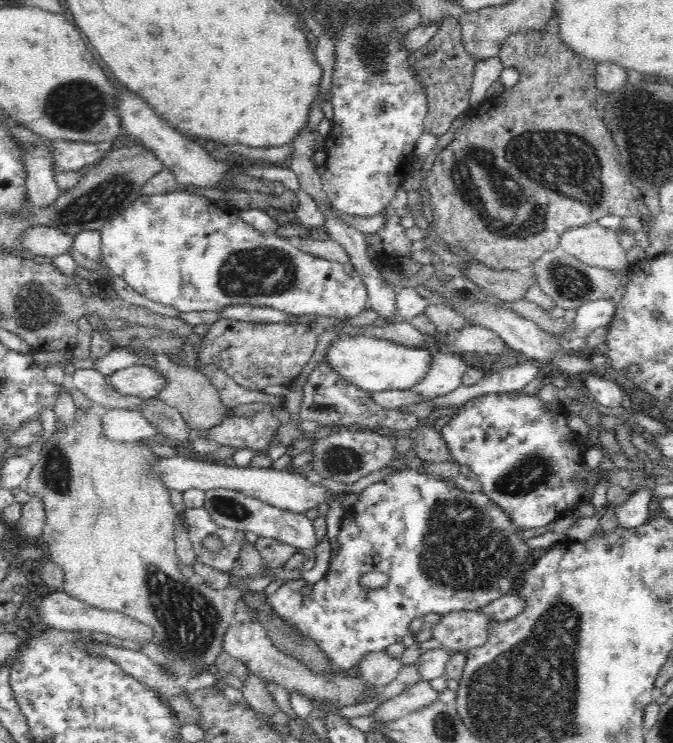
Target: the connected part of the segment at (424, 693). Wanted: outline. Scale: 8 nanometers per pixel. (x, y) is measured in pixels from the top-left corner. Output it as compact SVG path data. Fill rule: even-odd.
M420 680L399 695L381 702L374 713L377 718L393 721L437 703L440 701L438 694L440 691L432 688L428 681Z

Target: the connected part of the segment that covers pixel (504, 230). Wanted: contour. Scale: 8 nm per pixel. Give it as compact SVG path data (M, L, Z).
M557 5L554 12L552 12L552 16L544 22L542 28L520 28L520 30L516 30L514 34L511 34L504 41L498 55L502 59L505 68L514 68L519 72L518 84L515 84L512 88L506 88L500 96L484 99L484 102L479 104L478 114L472 120L467 121L464 126L458 128L454 133L453 140L437 154L432 167L425 173L420 172L413 176L408 176L401 186L406 192L418 192L418 194L422 194L426 190L426 194L430 196L430 210L432 210L432 222L434 223L432 228L434 232L444 242L459 245L480 263L497 271L526 270L542 255L560 249L559 242L564 233L575 228L587 227L592 223L596 223L603 216L616 214L623 217L641 216L639 205L641 194L636 186L628 182L628 177L618 167L616 162L616 143L614 143L609 128L603 122L600 110L598 110L598 103L596 102L597 86L595 83L595 70L598 60L576 52L563 40L561 37L560 11L561 8Z

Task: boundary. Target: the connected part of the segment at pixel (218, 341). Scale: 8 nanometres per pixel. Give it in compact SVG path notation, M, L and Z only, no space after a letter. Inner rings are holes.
M222 317L201 342L197 359L220 365L234 381L250 390L264 391L271 385L289 387L312 359L317 335L307 326L243 322Z

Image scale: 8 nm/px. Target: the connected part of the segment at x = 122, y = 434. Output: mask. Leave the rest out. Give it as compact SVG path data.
M107 409L103 416L104 432L112 440L143 440L158 436L161 430L142 412Z

